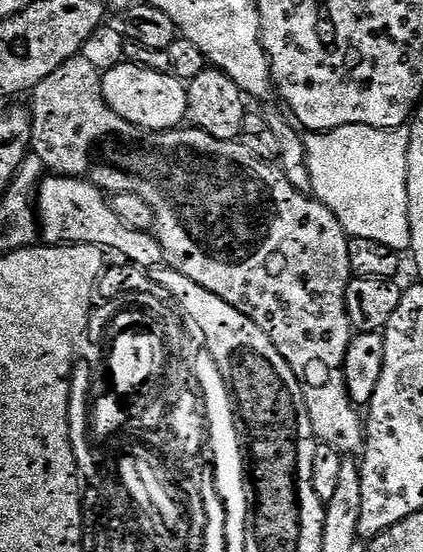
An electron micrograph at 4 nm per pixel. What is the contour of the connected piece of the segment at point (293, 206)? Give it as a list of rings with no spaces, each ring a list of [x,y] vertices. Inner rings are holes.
[[[78,55],[67,59],[67,63],[63,63],[63,67],[55,67],[55,71],[51,71],[51,75],[47,75],[47,79],[43,79],[43,83],[39,83],[31,90],[31,98],[33,97],[33,105],[31,104],[33,115],[32,156],[34,158],[37,156],[49,168],[50,174],[63,177],[84,177],[86,181],[91,182],[92,185],[98,185],[109,195],[114,193],[139,195],[139,199],[143,199],[143,203],[147,203],[147,207],[151,207],[153,212],[155,236],[158,243],[161,244],[161,251],[168,268],[187,275],[187,279],[195,279],[195,283],[199,283],[199,287],[207,287],[207,291],[211,291],[211,295],[219,295],[219,299],[231,303],[231,307],[235,307],[235,311],[243,311],[243,315],[247,315],[251,319],[251,323],[258,325],[267,335],[267,339],[271,339],[271,343],[275,343],[279,355],[283,355],[283,359],[287,359],[291,371],[295,371],[295,375],[299,379],[303,399],[307,403],[307,415],[311,419],[313,436],[320,444],[335,447],[342,455],[353,455],[353,452],[356,454],[365,444],[365,423],[362,414],[357,414],[360,413],[358,406],[354,405],[353,400],[349,397],[345,382],[345,360],[349,354],[349,344],[355,332],[347,315],[345,296],[349,282],[354,276],[354,271],[351,267],[351,255],[349,254],[350,236],[339,223],[339,219],[335,219],[332,211],[316,197],[295,191],[295,187],[291,187],[291,182],[288,181],[287,175],[283,175],[280,167],[251,155],[251,151],[247,151],[247,147],[243,147],[240,140],[215,139],[196,127],[151,131],[127,123],[127,119],[115,115],[115,111],[111,111],[111,107],[103,95],[101,74],[93,64],[87,63],[87,59]]]

